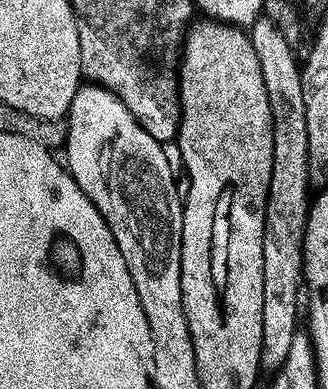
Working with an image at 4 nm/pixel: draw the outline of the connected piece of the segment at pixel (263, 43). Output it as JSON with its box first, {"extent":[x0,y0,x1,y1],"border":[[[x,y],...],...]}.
{"extent":[250,16,310,372],"border":[[[267,16],[252,23],[250,37],[254,52],[258,52],[258,64],[262,68],[262,84],[270,100],[272,113],[272,171],[268,203],[264,213],[264,239],[262,240],[262,352],[260,364],[265,371],[274,372],[286,360],[290,344],[298,332],[296,309],[302,306],[304,282],[304,229],[308,226],[310,209],[310,185],[307,172],[306,105],[302,94],[301,63],[292,55],[293,43],[281,32],[279,26]]]}

